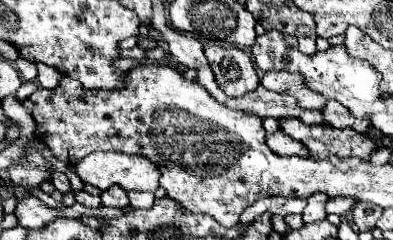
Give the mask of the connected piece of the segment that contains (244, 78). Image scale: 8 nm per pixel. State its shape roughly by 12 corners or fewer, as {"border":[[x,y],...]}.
{"border":[[211,44],[205,56],[225,94],[259,86],[245,50]]}

